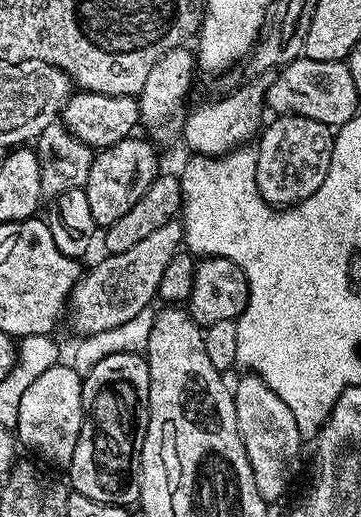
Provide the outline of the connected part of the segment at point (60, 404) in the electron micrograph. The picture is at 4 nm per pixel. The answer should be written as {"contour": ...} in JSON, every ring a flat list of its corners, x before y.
{"contour":[[62,362,52,366,20,398,16,436,21,445,28,445,56,464,71,465,77,448,81,424,84,422,84,405,81,388,83,377,70,364]]}

